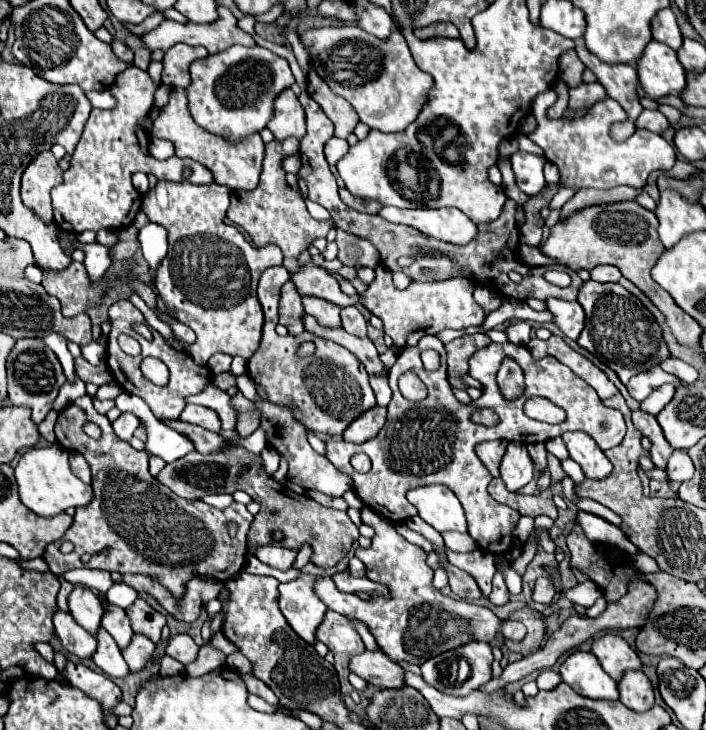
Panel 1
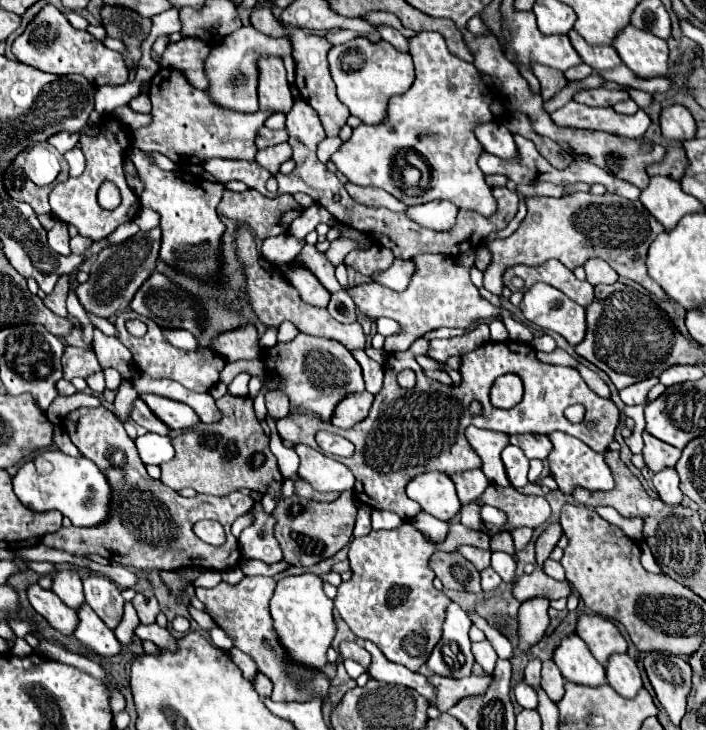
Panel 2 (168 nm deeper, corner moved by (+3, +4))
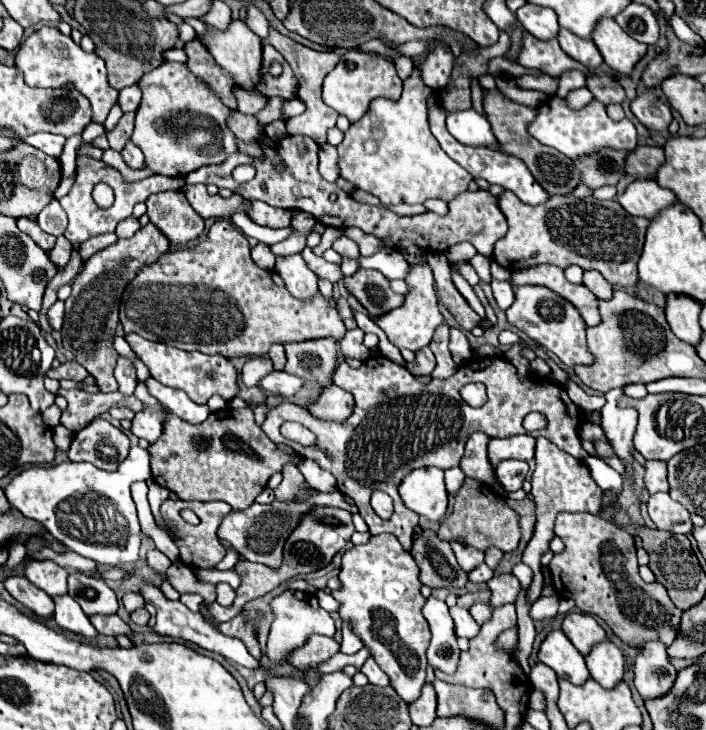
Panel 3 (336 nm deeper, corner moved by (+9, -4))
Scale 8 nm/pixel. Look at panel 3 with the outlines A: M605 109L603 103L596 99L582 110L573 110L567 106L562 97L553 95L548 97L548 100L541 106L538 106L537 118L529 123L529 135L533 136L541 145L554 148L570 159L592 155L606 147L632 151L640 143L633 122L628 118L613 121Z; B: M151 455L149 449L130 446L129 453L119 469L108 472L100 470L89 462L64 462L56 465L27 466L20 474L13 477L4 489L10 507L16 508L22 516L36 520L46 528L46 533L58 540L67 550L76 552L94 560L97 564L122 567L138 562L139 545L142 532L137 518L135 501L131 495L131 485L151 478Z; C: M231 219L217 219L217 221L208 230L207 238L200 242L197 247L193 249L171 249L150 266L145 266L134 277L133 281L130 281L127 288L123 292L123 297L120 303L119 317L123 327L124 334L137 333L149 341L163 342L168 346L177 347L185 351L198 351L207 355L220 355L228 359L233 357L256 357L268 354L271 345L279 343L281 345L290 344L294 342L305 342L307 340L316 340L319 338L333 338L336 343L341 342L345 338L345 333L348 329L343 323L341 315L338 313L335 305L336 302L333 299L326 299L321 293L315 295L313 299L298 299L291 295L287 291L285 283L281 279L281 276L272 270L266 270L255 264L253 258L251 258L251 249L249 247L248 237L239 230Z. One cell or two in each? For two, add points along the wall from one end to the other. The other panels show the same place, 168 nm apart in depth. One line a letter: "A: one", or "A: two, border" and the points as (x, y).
A: one
B: one
C: one

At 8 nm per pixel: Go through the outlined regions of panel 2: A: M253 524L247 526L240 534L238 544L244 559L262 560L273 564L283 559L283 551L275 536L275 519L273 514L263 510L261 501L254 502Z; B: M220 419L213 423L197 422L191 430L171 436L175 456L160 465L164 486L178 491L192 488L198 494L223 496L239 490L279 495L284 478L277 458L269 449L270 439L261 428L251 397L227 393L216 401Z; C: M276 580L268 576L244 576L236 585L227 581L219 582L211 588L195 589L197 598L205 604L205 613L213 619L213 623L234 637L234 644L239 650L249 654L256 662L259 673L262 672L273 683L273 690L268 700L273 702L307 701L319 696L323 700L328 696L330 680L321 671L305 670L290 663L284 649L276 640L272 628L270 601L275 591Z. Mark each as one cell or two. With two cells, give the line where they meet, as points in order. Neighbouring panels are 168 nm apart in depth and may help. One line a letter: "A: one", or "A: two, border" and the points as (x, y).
A: one
B: one
C: one

